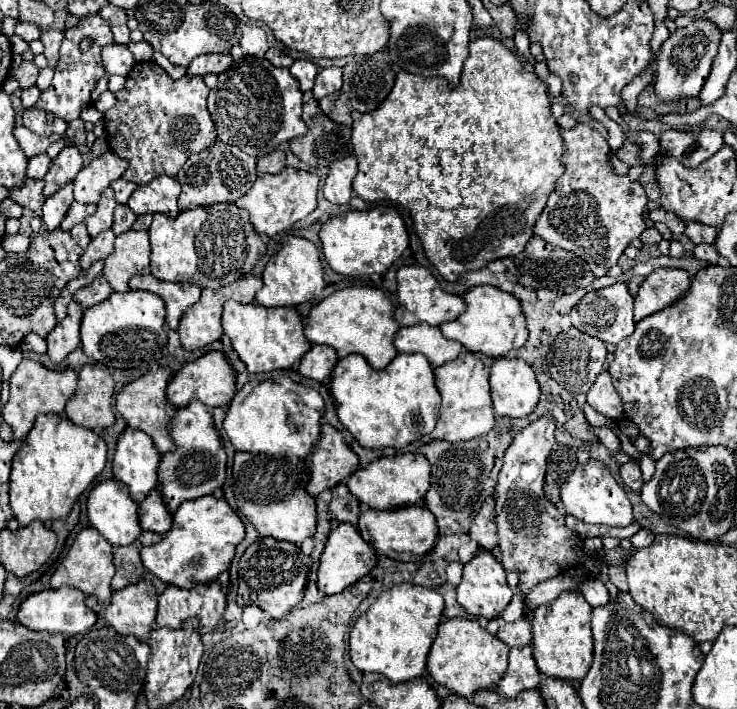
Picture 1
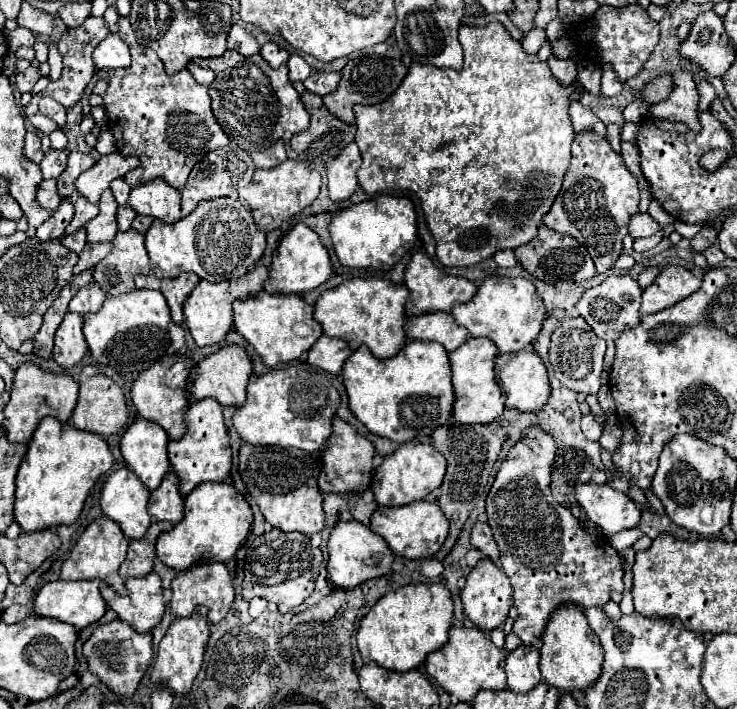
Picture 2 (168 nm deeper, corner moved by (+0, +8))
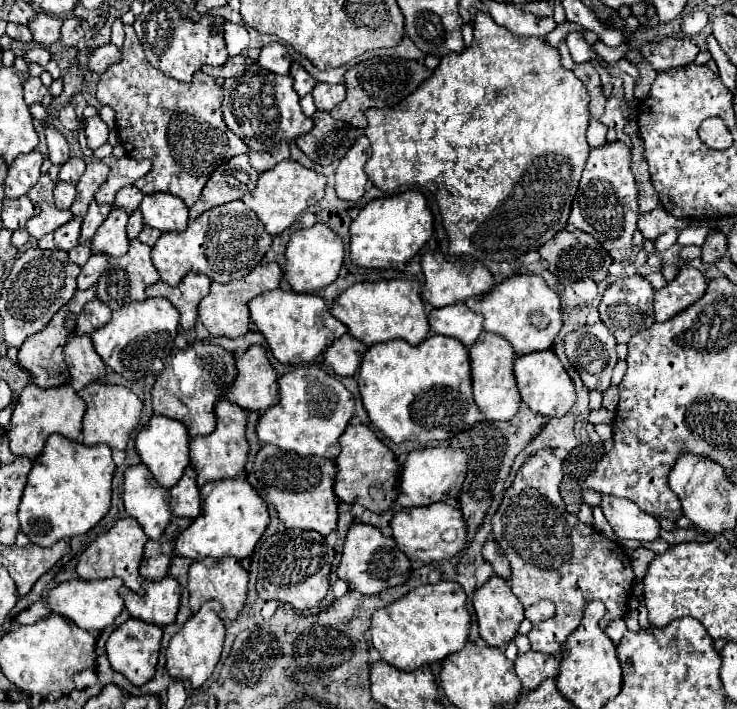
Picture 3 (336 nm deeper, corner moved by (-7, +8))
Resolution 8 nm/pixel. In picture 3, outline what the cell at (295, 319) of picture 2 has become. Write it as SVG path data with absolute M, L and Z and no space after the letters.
M274 289L254 297L248 303L248 309L252 323L268 341L268 347L272 349L274 357L280 363L288 365L304 365L314 361L332 341L340 339L346 333L346 325L342 325L336 317L330 315L326 301L312 293Z

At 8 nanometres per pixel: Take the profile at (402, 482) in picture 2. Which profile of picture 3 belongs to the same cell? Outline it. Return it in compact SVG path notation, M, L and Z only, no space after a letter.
M428 447L428 449L410 451L400 471L400 483L398 483L400 493L396 497L396 505L420 507L454 497L464 479L464 473L466 473L466 453L462 453L460 449Z

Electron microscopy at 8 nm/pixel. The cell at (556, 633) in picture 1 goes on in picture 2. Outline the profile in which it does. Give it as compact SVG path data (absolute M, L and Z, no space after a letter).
M559 609L555 617L547 623L547 633L543 633L541 647L541 675L543 681L557 687L559 691L589 689L603 671L603 649L595 631L587 625L583 609Z

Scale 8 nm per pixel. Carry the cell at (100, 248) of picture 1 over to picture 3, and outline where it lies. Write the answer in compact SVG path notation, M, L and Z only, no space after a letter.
M92 253L88 263L82 267L82 271L78 275L78 289L92 287L98 281L98 277L102 275L102 271L106 269L106 265L108 265L108 257L104 253L98 253L98 255Z

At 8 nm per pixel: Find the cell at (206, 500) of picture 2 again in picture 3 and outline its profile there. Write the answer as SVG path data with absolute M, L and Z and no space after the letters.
M244 479L208 481L200 491L202 491L202 513L192 521L188 529L184 529L178 535L174 543L174 555L188 559L248 557L270 521L262 497Z

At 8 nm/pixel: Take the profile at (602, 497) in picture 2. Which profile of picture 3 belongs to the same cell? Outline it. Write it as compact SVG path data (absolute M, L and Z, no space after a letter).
M606 495L602 497L600 507L618 539L654 541L658 537L658 521L648 513L642 513L642 509L638 509L638 505L634 505L630 499Z

